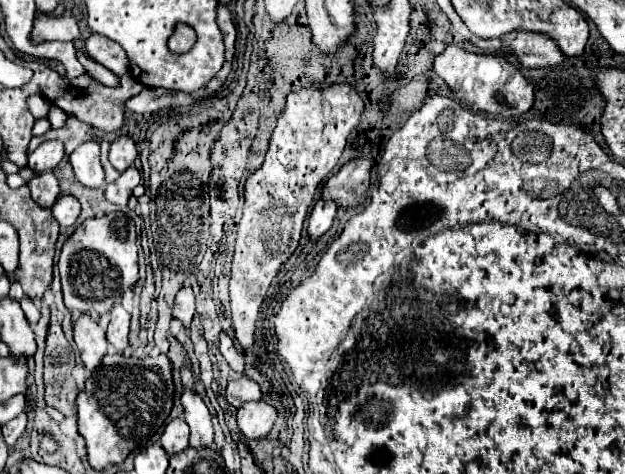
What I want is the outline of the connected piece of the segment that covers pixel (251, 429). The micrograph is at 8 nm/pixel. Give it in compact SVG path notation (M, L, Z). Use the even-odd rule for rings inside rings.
M250 401L238 409L238 427L250 439L266 437L278 417L278 411L266 401Z

